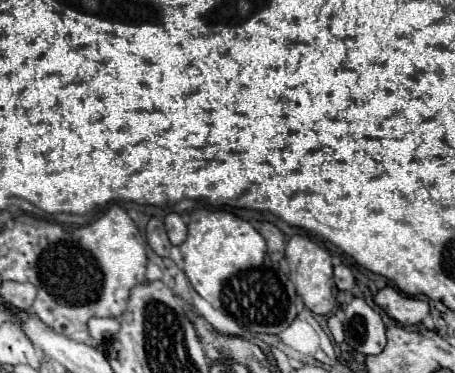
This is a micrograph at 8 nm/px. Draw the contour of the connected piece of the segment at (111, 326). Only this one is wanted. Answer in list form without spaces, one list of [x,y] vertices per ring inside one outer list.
[[[90,318],[88,320],[88,332],[98,344],[108,340],[114,332],[118,332],[118,328],[120,328],[120,322],[116,318]]]

